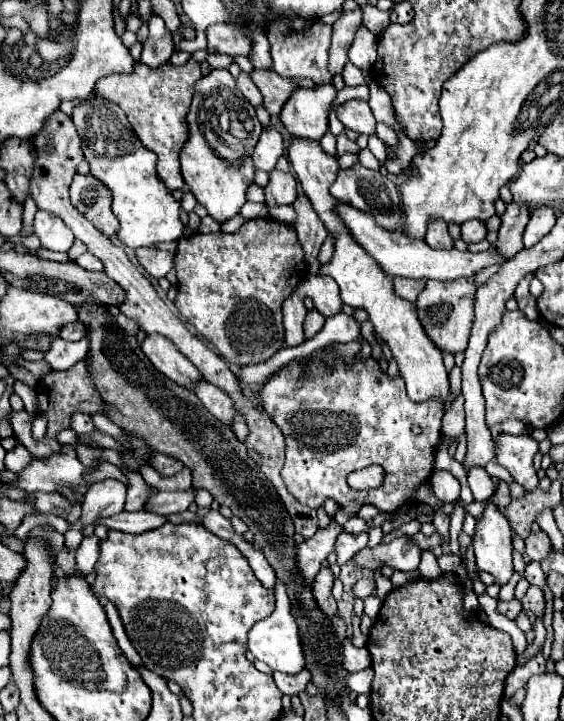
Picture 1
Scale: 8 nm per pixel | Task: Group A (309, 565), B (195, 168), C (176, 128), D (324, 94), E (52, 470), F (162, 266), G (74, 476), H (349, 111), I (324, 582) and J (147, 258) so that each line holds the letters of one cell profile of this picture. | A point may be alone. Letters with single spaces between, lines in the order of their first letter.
A
B
C
D
E G
F J
H
I

